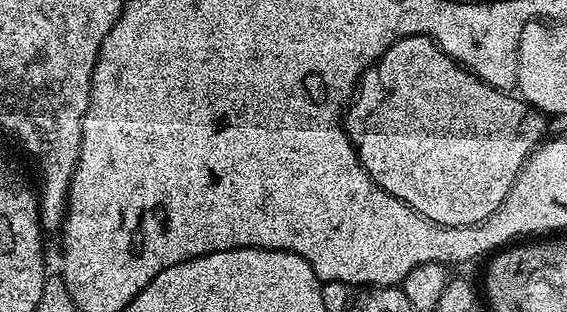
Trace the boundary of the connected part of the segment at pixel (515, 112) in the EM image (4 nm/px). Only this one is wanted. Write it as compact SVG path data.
M409 35L389 44L383 51L386 52L383 55L381 52L373 65L367 66L361 72L360 82L344 115L346 134L350 136L350 142L354 144L354 152L358 155L358 160L362 162L362 167L372 177L372 181L380 185L380 189L392 193L392 197L404 201L416 213L420 213L423 219L429 219L431 223L437 223L440 227L467 227L492 217L492 213L496 213L496 209L500 209L500 205L508 197L516 177L522 172L522 166L526 164L531 153L538 150L540 144L547 138L547 116L531 107L517 94L486 83L469 67L462 66L451 55L446 54L428 35Z

